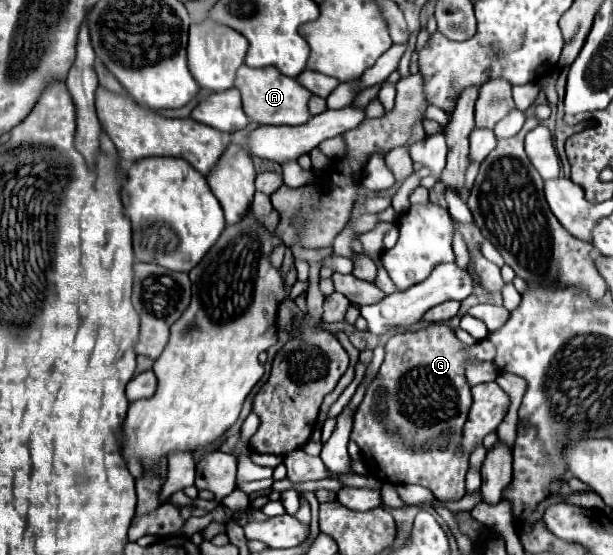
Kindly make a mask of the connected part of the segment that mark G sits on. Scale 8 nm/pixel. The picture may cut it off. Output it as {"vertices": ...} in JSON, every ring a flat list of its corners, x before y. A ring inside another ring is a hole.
{"vertices":[[429,324,427,328,415,332,395,334,385,348,385,360,377,372,377,376,367,386,365,398,359,404,355,418,351,440,361,448,363,464,369,474,379,478,381,482,395,484,421,484,429,488,437,500,461,500,465,496,465,472,469,468,469,458,461,450,463,424,467,420,471,408,471,386,465,378,465,368,469,362,493,362,495,346,489,338,475,342,473,346,463,346,455,332,447,324],[421,458,437,460,437,468,433,464,425,468]]}

